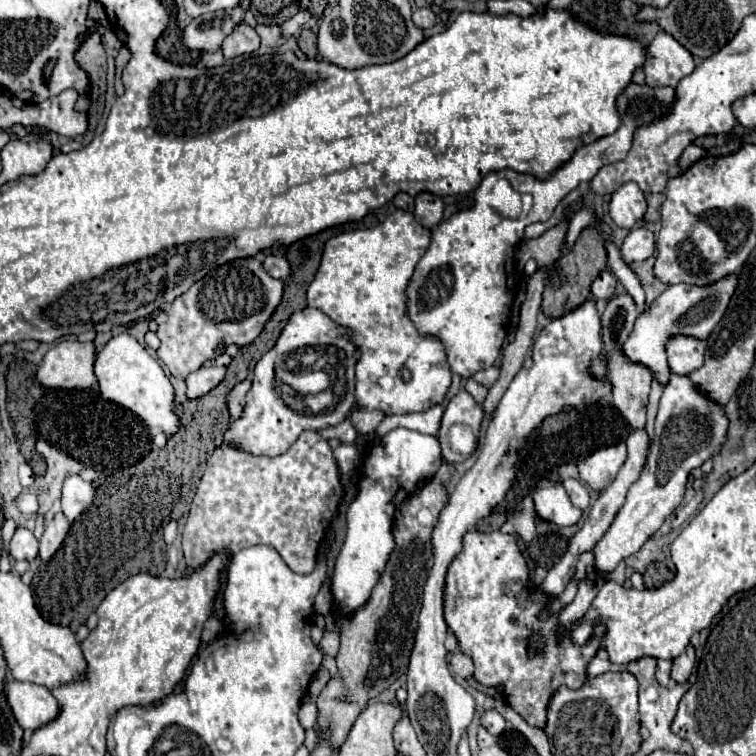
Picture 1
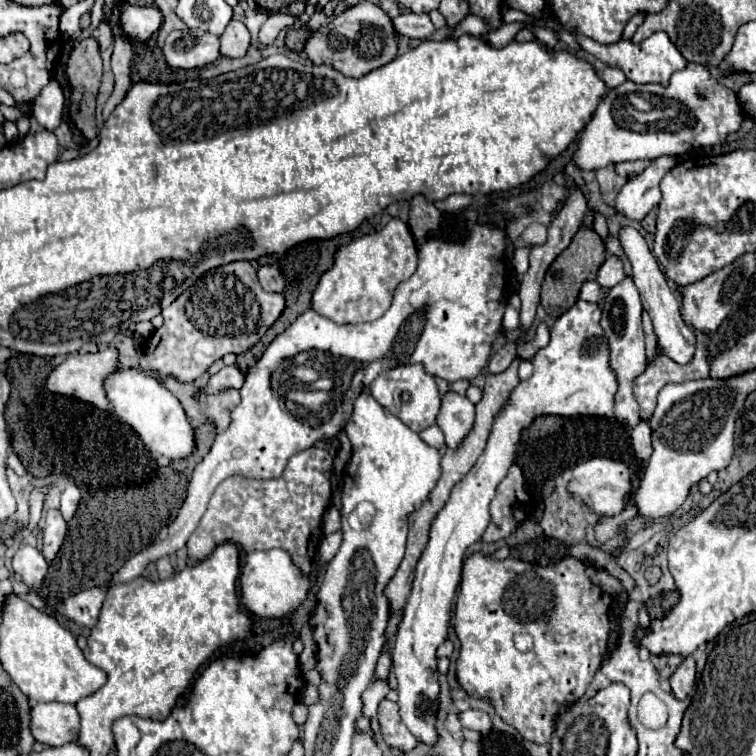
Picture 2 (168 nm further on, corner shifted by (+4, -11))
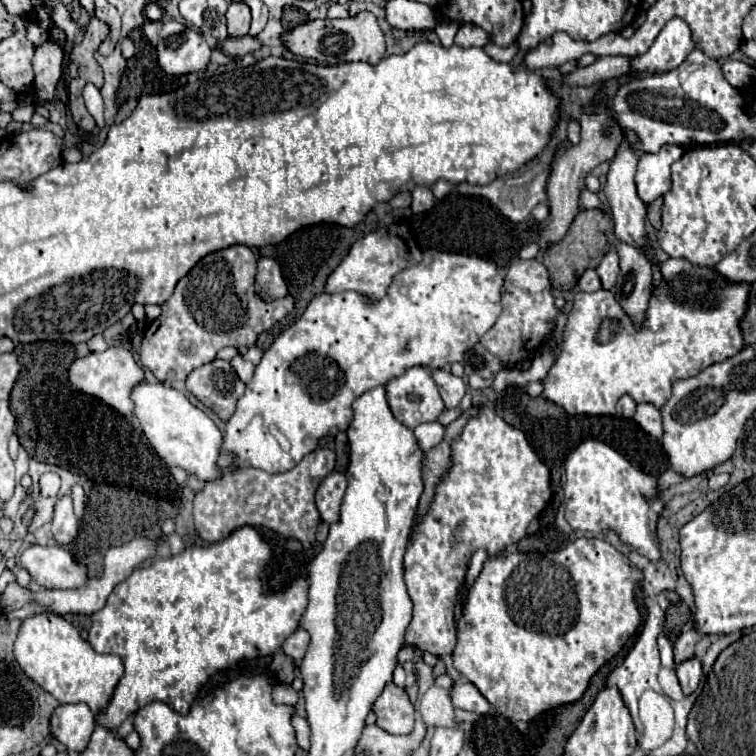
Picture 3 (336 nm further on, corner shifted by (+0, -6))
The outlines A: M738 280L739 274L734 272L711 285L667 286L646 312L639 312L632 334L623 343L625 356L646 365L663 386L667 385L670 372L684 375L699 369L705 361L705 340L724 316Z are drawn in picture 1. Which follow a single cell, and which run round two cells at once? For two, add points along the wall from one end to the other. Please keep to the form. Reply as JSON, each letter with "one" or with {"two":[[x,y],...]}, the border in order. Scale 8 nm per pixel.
{"A":{"two":[[704,340],[690,335],[671,335],[666,340],[664,346],[666,361],[671,371]]}}

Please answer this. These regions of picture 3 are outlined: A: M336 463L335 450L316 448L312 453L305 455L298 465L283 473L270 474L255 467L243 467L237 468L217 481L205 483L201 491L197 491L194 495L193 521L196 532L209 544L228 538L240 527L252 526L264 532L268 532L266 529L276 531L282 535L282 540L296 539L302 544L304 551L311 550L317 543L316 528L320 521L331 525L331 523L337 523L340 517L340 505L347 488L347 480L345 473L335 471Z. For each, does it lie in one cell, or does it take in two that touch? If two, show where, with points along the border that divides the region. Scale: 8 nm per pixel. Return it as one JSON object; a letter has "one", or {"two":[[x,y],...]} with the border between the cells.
{"A":{"two":[[334,471],[332,470],[315,488],[314,502],[321,519]]}}

